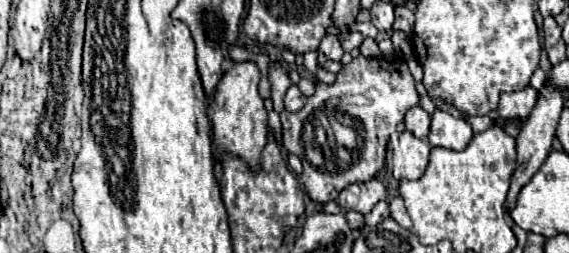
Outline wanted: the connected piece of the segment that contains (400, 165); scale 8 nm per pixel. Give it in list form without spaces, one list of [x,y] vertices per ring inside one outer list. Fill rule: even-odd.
[[[403,131],[393,145],[393,177],[395,179],[419,179],[429,163],[431,147],[417,139],[413,133]]]

